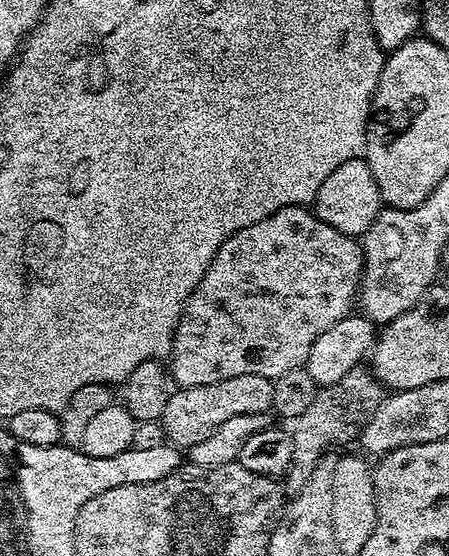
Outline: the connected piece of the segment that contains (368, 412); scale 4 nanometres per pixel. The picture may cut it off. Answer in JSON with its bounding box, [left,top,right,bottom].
[282,367,385,495]

